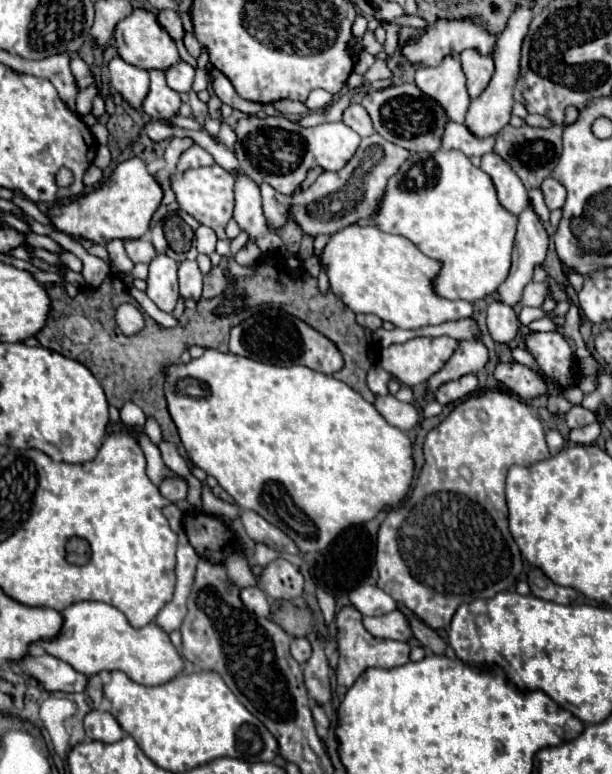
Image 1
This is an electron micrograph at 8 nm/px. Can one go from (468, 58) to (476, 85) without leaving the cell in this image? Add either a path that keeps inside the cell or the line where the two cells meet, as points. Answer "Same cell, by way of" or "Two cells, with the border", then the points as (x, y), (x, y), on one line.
Same cell, by way of (472, 72)

